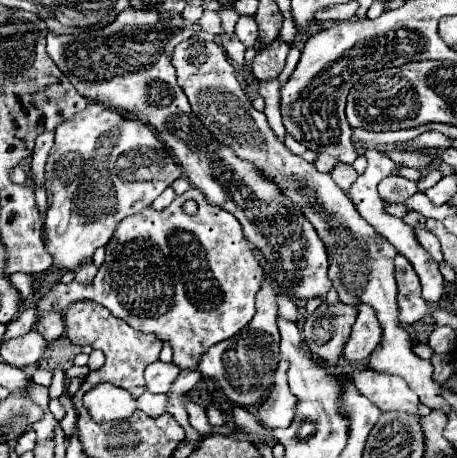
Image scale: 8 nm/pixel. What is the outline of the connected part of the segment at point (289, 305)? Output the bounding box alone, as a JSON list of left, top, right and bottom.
[277,296,299,322]

